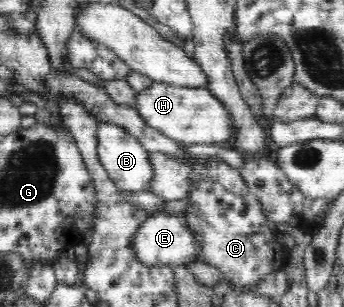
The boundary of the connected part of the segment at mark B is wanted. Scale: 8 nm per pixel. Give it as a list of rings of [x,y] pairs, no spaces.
[[[100,119],[96,138],[98,138],[98,145],[96,145],[98,158],[120,191],[137,193],[150,188],[150,183],[154,178],[154,169],[149,162],[146,148],[136,137],[130,135],[123,127]]]

